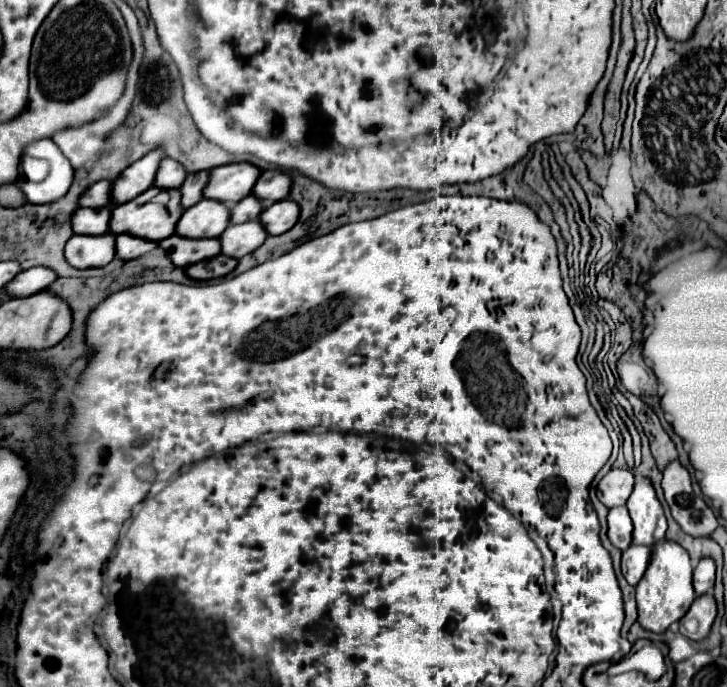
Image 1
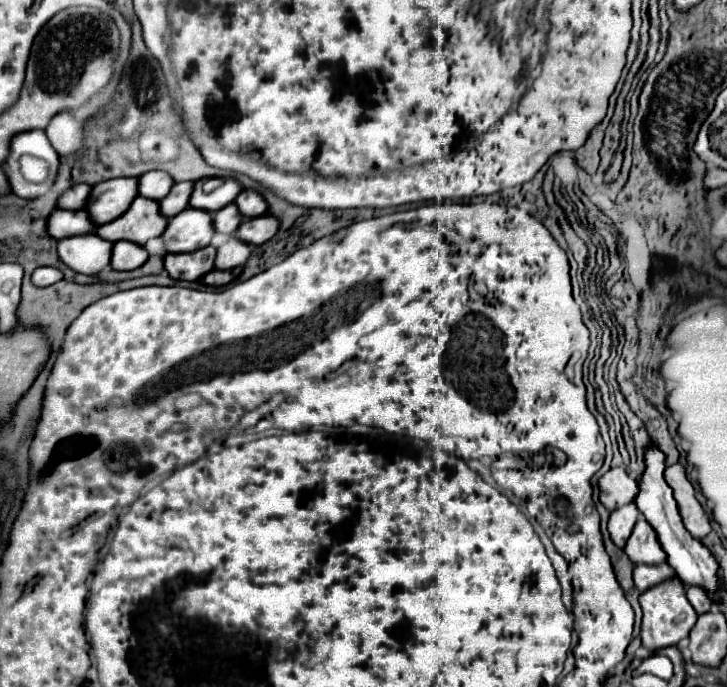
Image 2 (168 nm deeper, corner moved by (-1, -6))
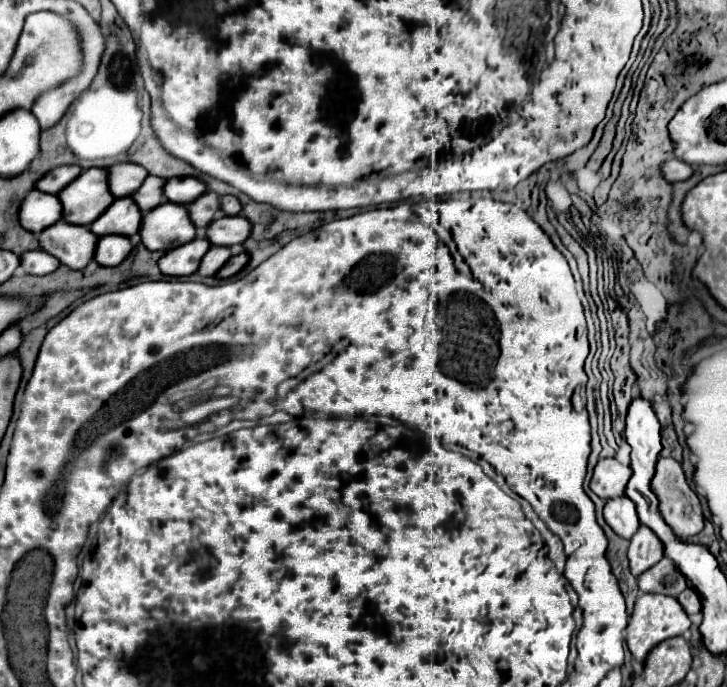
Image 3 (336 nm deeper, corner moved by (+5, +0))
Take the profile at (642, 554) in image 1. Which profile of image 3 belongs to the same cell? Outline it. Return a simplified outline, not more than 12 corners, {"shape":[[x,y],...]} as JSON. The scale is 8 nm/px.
{"shape":[[662,559],[638,577],[644,593],[678,597],[684,575],[670,559]]}

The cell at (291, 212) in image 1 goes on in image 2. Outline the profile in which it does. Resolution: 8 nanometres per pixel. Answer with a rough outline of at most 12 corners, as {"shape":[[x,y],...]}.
{"shape":[[270,215],[242,221],[234,237],[260,245],[276,233]]}

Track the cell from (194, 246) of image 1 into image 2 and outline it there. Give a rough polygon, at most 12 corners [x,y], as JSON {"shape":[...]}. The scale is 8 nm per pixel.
{"shape":[[216,249],[168,253],[172,279],[196,281],[214,269]]}

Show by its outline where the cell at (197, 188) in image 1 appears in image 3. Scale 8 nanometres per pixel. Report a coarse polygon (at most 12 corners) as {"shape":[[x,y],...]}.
{"shape":[[150,175],[132,195],[142,213],[164,203],[162,177]]}

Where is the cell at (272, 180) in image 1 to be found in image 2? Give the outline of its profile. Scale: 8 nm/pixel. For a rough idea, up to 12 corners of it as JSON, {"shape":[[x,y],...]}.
{"shape":[[240,191],[234,203],[244,217],[266,213],[256,191]]}

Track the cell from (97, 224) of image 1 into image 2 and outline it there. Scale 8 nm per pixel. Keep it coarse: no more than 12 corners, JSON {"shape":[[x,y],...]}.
{"shape":[[56,207],[48,215],[48,235],[64,239],[92,233],[84,209]]}

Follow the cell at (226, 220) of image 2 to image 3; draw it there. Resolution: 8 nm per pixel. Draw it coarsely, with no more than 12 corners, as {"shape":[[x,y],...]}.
{"shape":[[204,193],[186,205],[196,237],[206,238],[210,221],[222,215],[220,195]]}

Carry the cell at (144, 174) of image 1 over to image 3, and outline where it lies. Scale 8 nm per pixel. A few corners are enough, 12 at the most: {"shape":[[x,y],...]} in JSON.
{"shape":[[92,167],[58,193],[64,221],[94,223],[114,203],[106,169]]}

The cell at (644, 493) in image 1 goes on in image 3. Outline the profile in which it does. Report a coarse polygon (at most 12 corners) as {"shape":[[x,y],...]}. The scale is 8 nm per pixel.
{"shape":[[640,525],[628,547],[630,571],[640,575],[664,557],[662,541]]}

